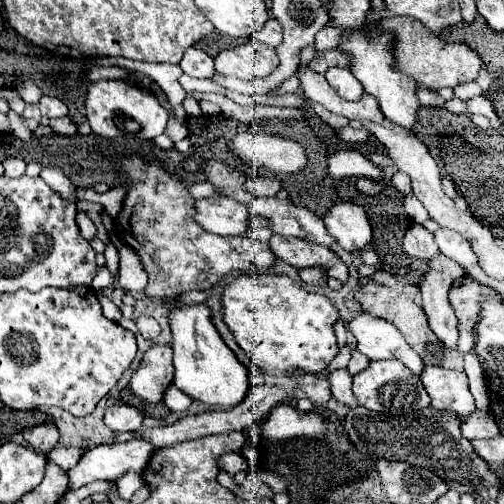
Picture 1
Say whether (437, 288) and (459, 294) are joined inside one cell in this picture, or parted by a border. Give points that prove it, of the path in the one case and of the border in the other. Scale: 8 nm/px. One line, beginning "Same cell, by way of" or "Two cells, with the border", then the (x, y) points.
Two cells, with the border (457, 349), (459, 331), (456, 325), (454, 310), (448, 301), (448, 293), (452, 283), (455, 280), (462, 279)

